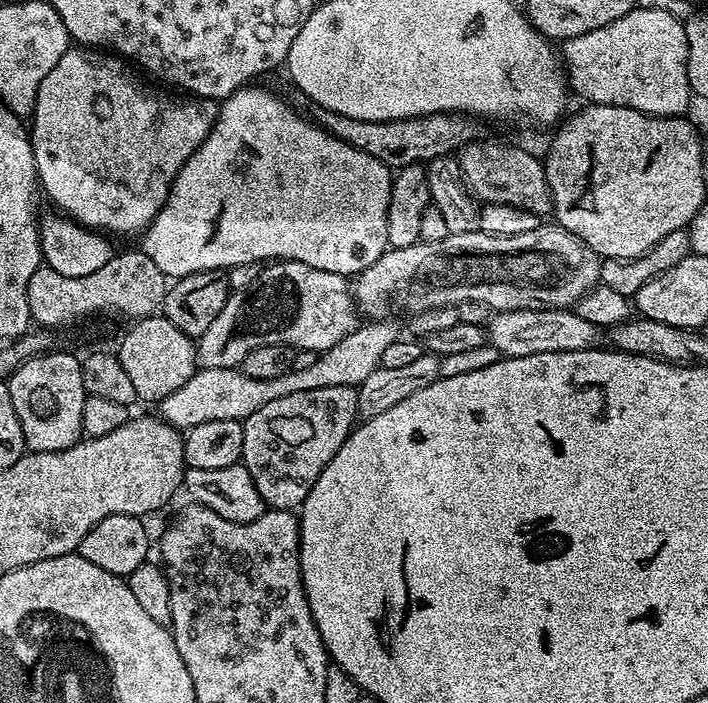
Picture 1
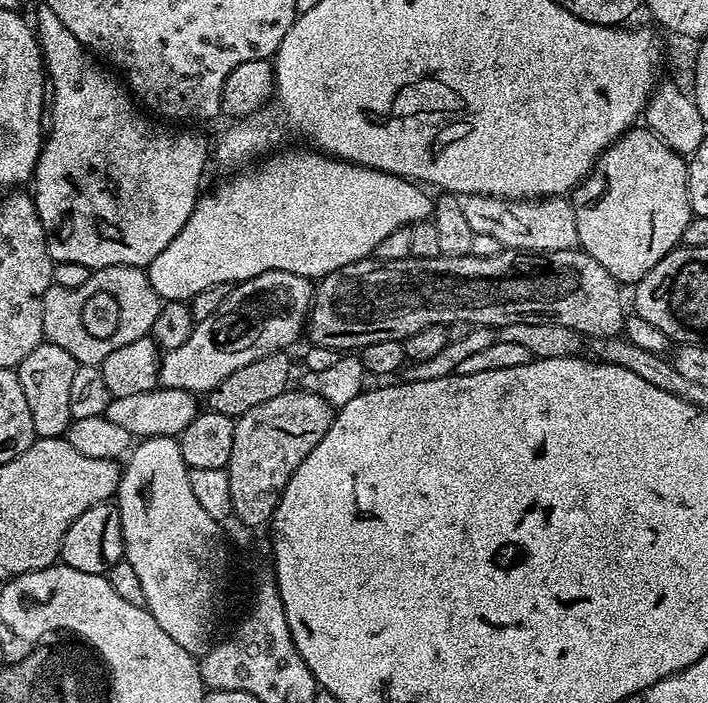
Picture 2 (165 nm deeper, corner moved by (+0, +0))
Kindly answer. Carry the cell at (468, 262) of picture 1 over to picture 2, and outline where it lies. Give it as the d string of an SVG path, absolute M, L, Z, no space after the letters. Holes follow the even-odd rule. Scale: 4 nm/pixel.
M579 247L571 248L570 250L554 250L553 252L514 252L511 250L502 250L498 254L494 254L490 258L482 258L481 256L466 255L466 256L446 256L439 255L434 258L418 258L417 256L407 256L404 260L395 260L394 262L373 262L371 259L359 260L354 262L350 266L342 266L338 270L334 270L328 276L319 277L318 283L315 285L312 294L312 310L308 317L308 322L306 325L306 336L309 336L309 341L312 344L317 344L318 346L330 346L331 348L339 348L341 350L359 350L370 346L370 342L390 342L391 340L403 341L410 334L418 334L418 330L426 330L426 326L434 326L435 324L442 324L447 326L452 322L458 322L462 319L463 322L470 322L473 326L483 326L485 328L490 328L493 330L499 330L505 328L507 324L513 324L514 322L522 322L523 320L531 320L533 322L539 321L543 318L545 321L561 324L566 326L570 330L580 333L581 337L584 338L599 338L601 336L620 336L624 331L624 322L626 319L626 311L624 312L624 304L620 301L620 292L622 292L621 285L617 284L616 279L610 274L610 270L606 270L606 266L602 266L602 262L594 262L594 258L590 258L590 254L581 250Z

